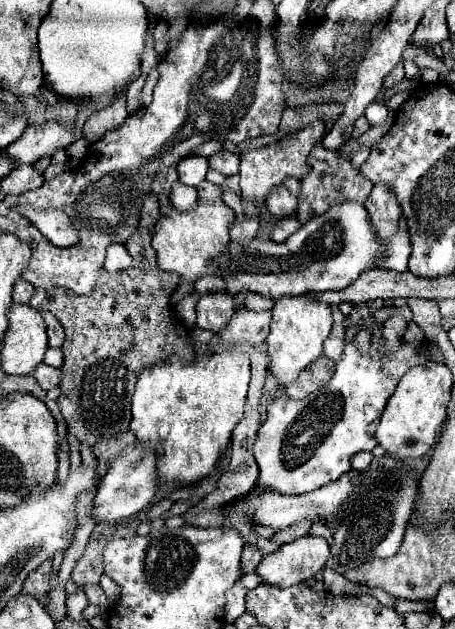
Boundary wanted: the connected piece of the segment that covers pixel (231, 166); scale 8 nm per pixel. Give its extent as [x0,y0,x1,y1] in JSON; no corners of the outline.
[209,152,239,176]

